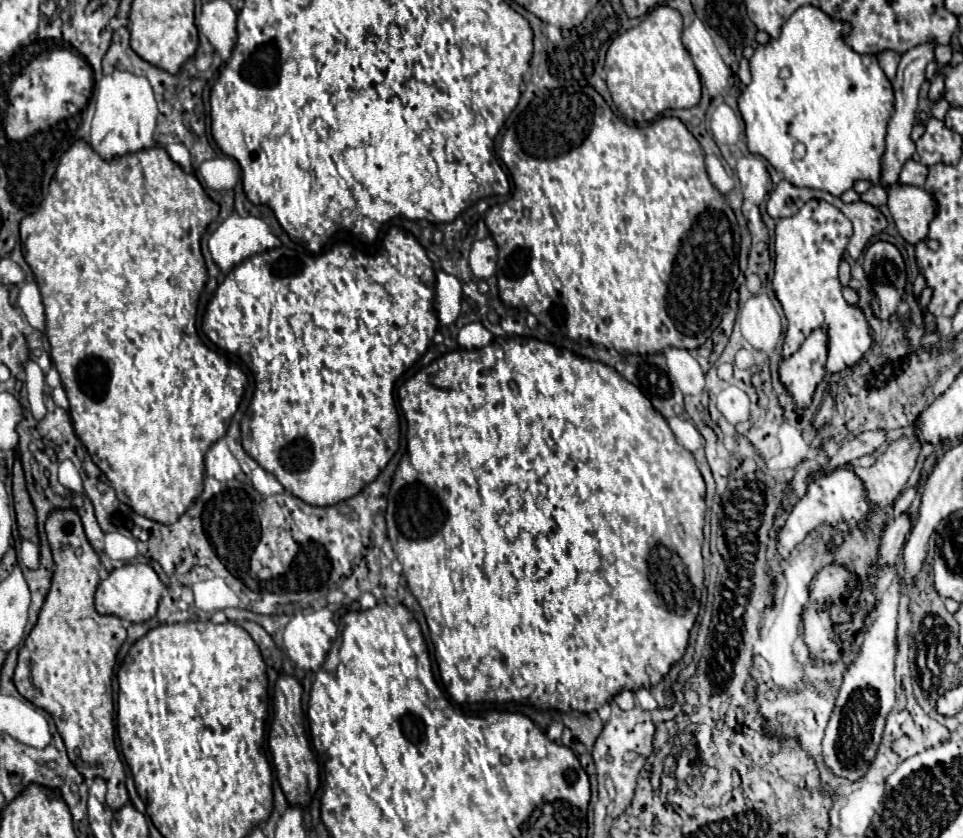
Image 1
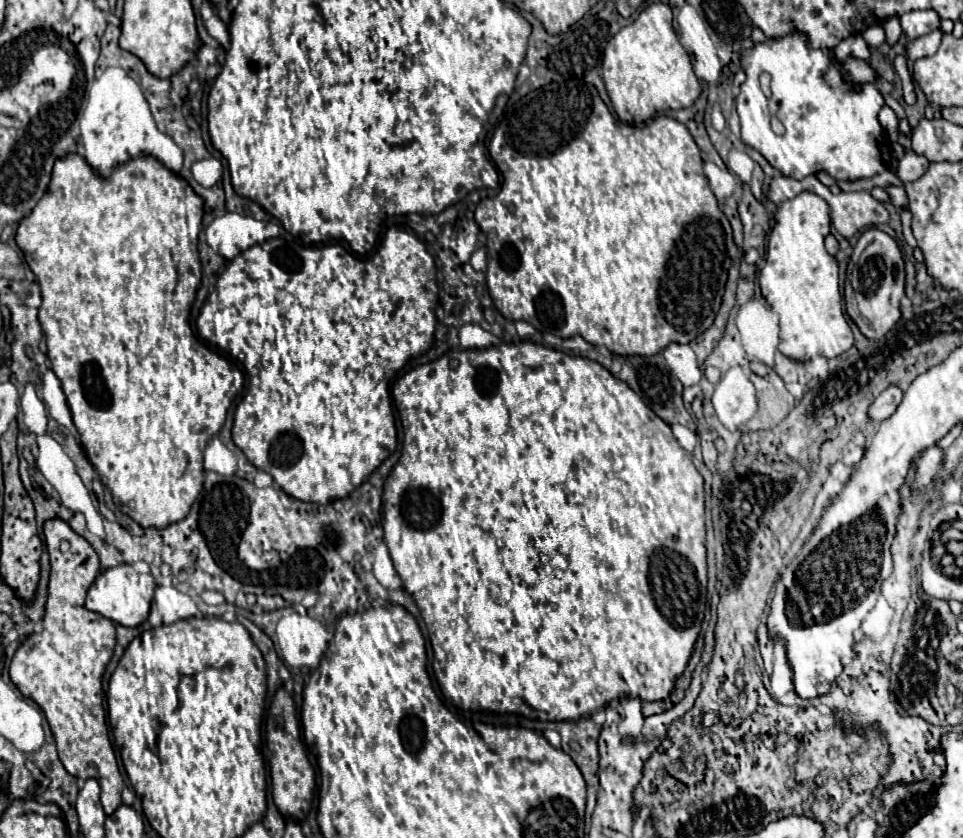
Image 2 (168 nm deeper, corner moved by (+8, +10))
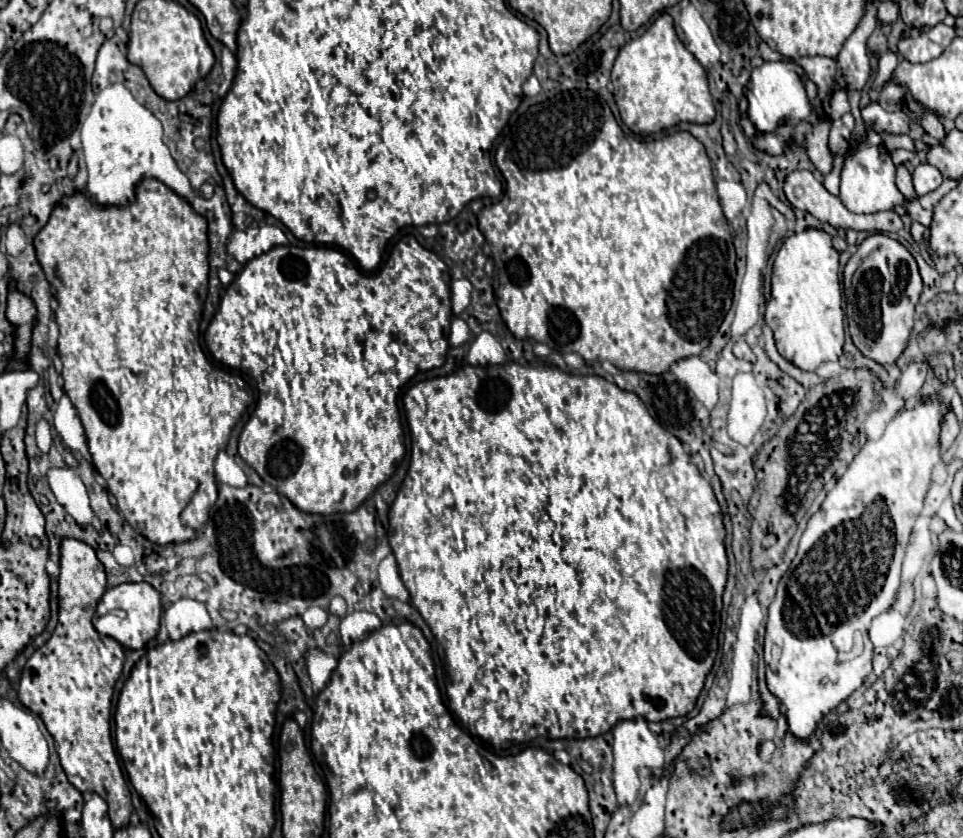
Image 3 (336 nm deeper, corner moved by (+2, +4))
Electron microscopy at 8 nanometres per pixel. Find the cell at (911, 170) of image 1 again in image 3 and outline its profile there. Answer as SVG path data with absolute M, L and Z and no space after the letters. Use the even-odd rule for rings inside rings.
M920 163L912 173L912 183L914 183L916 195L926 195L926 193L940 187L942 175L940 175L940 171L936 167L932 167L928 163Z

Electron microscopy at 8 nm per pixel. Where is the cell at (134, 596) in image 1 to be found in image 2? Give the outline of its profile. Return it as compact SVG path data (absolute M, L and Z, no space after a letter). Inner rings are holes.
M118 565L116 569L106 569L96 577L96 581L92 583L92 587L88 591L86 607L118 625L138 627L140 623L144 623L148 619L154 589L156 589L156 581L150 573L142 575L142 573L136 573L132 569L132 565Z

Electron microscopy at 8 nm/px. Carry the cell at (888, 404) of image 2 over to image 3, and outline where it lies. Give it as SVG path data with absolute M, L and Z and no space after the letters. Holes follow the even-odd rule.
M914 361L912 365L908 365L902 375L900 375L900 381L896 385L896 395L904 401L908 401L912 395L918 395L922 385L924 385L924 379L926 379L926 363L922 361Z

